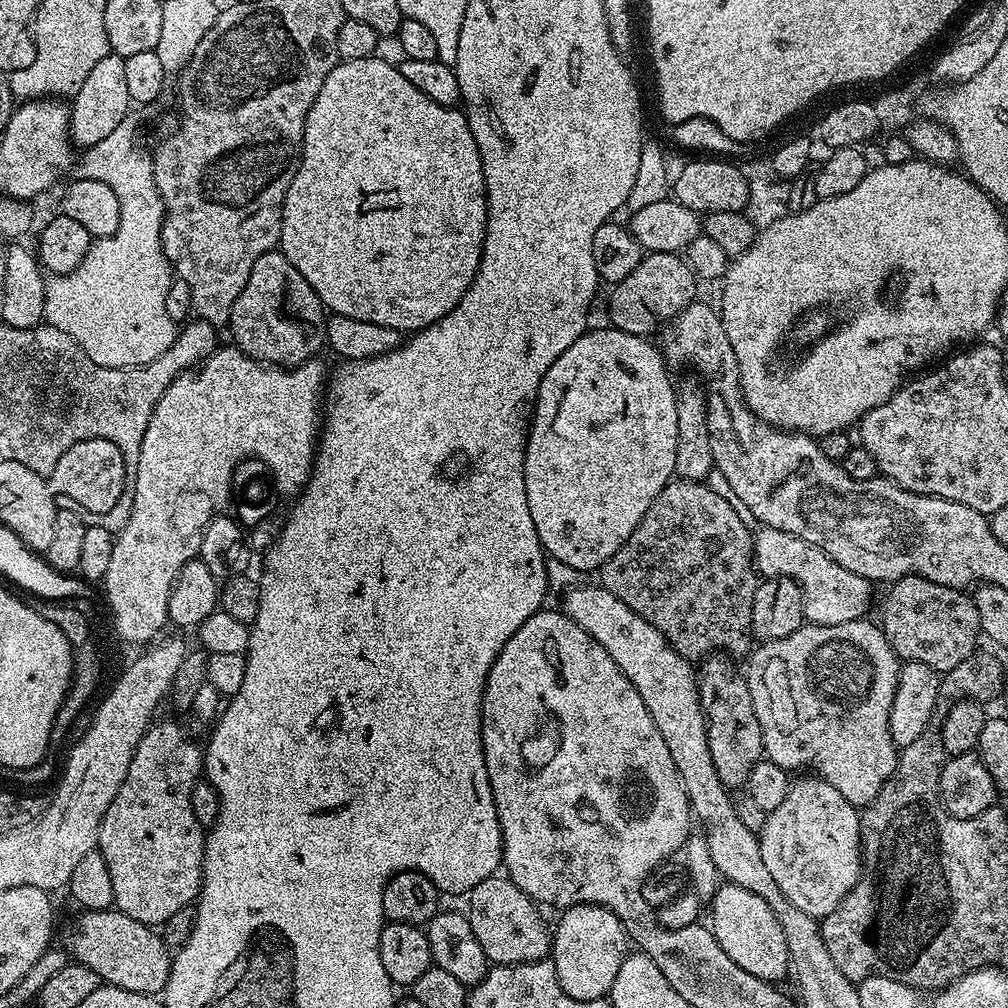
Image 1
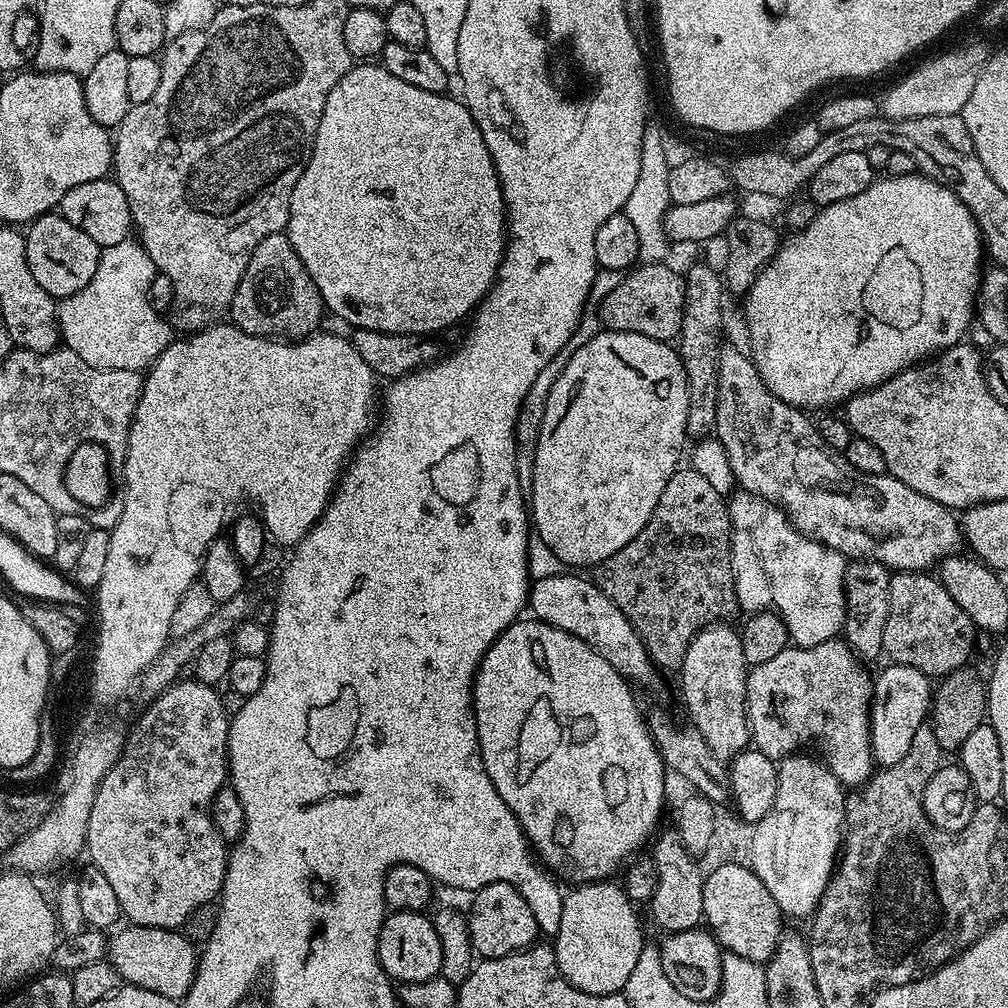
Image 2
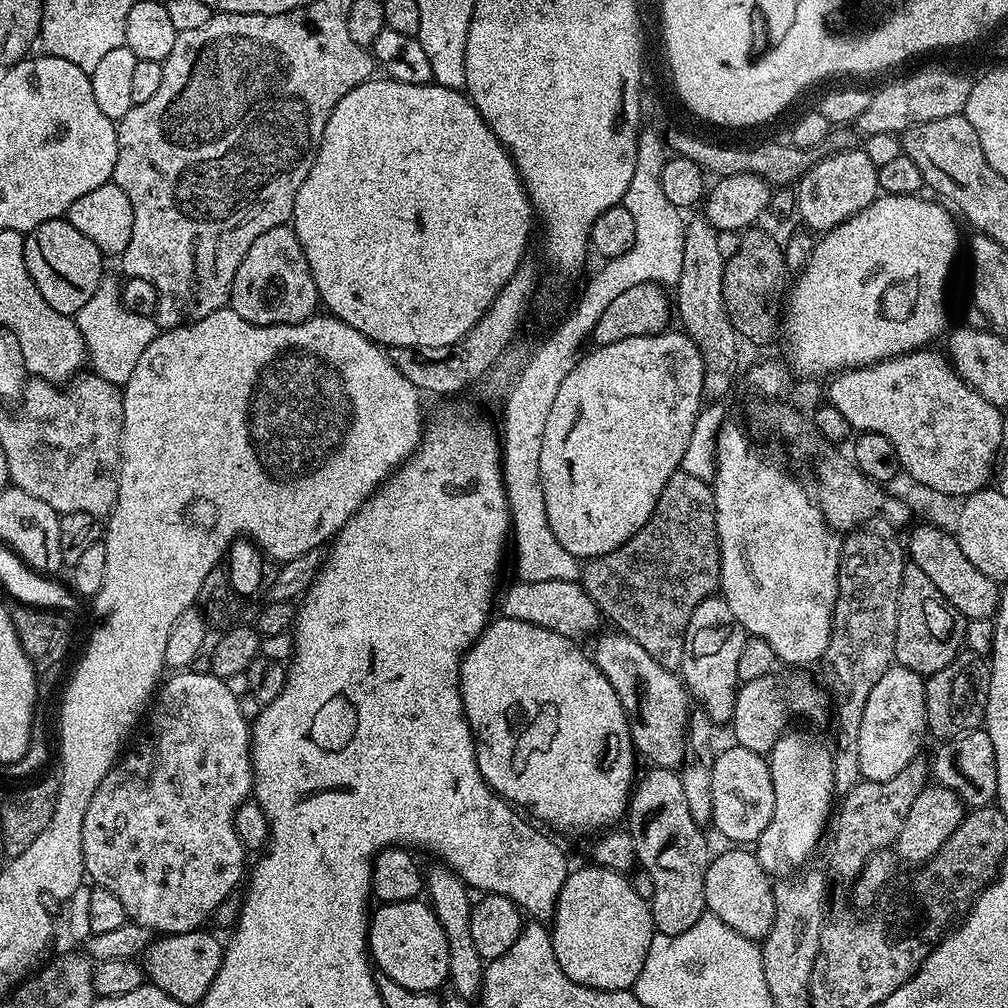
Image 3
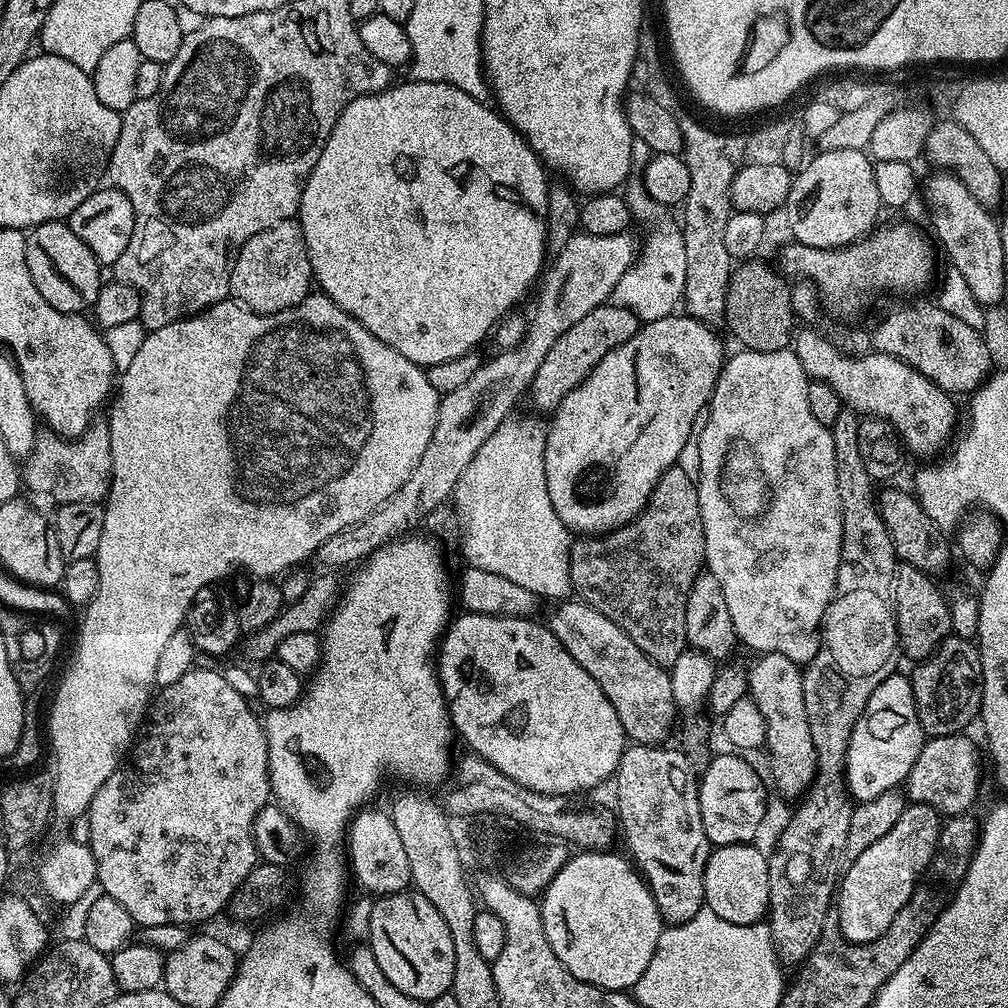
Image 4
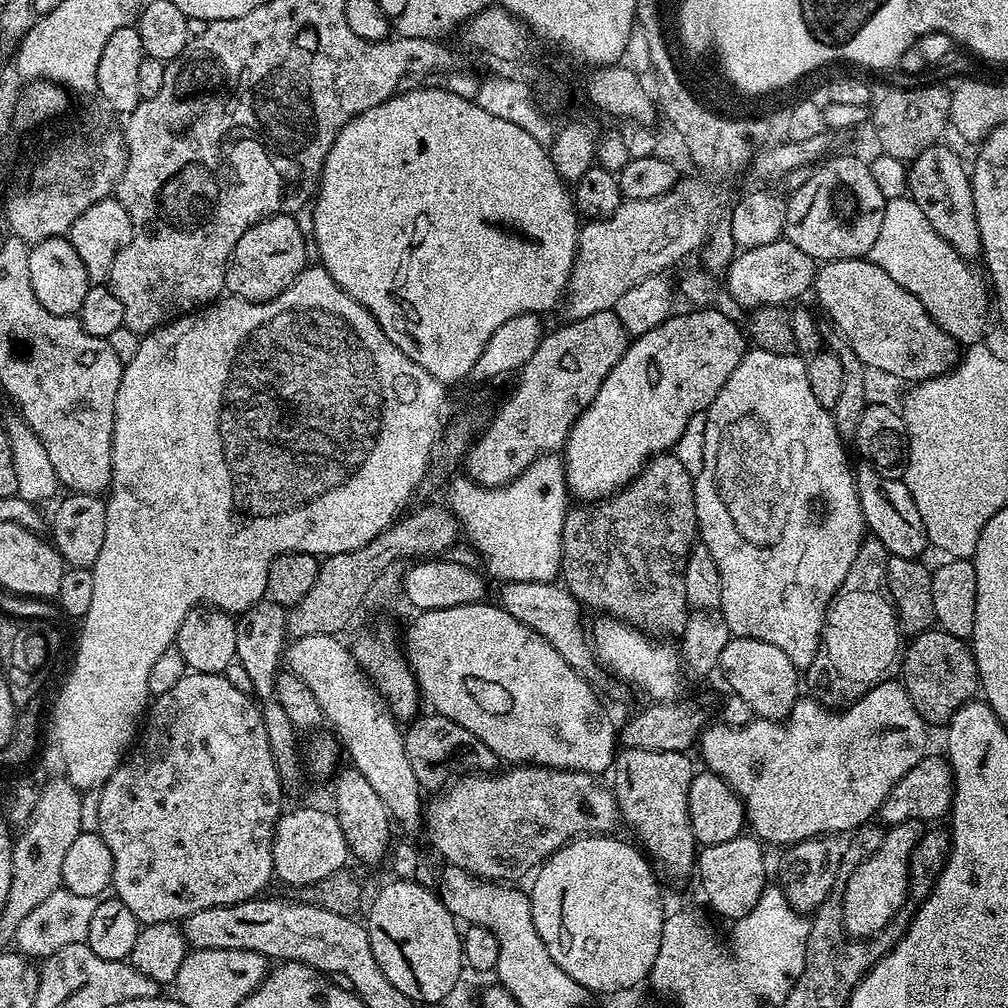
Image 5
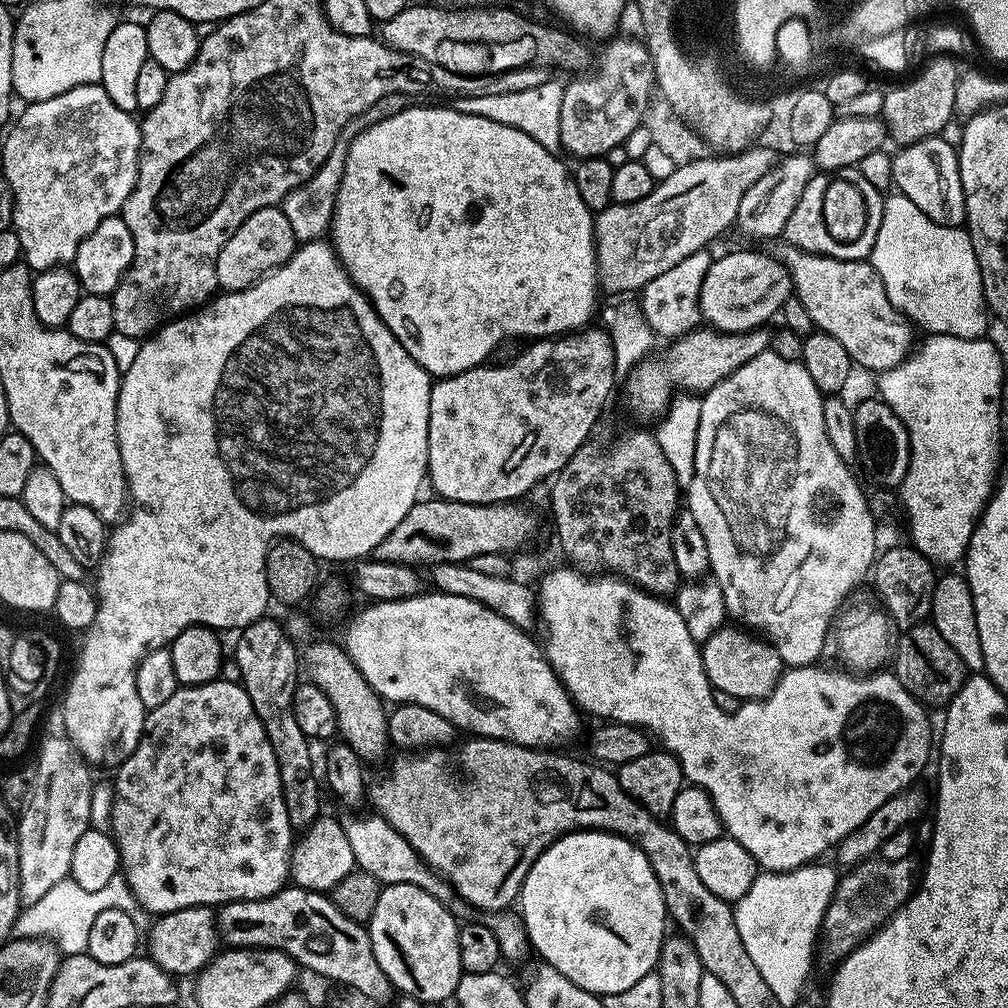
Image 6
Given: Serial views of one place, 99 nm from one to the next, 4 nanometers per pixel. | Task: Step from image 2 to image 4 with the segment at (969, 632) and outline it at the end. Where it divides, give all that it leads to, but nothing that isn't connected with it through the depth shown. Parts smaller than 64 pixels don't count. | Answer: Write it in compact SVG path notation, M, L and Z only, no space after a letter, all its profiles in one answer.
M900 562L896 565L896 581L892 587L892 595L896 597L896 629L900 635L899 651L903 655L905 652L912 662L919 662L931 656L932 651L952 632L949 601L945 593L940 593L939 586L932 580L935 579L929 573L918 570L913 564Z

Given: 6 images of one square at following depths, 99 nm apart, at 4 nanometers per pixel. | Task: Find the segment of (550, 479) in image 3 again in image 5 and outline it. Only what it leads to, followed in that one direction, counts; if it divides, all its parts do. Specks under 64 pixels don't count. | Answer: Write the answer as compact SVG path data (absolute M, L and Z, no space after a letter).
M697 307L681 316L669 315L668 319L654 326L654 330L635 337L610 374L606 374L598 394L594 394L590 404L572 424L568 441L562 449L564 482L577 501L599 502L620 491L644 469L652 457L675 449L690 418L704 412L722 386L726 386L726 378L734 374L744 357L746 332L726 313L712 307Z

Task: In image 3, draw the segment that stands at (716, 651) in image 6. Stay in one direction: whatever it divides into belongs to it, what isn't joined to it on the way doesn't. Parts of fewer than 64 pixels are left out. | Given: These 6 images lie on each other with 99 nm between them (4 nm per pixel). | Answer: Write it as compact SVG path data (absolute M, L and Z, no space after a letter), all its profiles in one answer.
M784 731L766 756L770 778L774 778L774 818L770 818L770 826L756 841L754 851L758 862L770 874L775 873L775 868L796 868L811 858L824 827L827 824L829 827L828 815L834 812L832 796L837 795L833 749L812 732L792 731Z

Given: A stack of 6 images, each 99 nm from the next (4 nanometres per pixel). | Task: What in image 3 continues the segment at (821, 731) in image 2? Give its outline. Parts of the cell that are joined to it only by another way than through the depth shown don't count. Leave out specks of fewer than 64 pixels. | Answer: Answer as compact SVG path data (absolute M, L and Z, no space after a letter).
M796 670L793 676L769 674L754 681L741 683L736 689L734 714L730 729L736 735L735 743L746 750L761 754L772 751L774 742L789 727L788 715L805 716L808 720L827 721L830 716L830 701L821 685L815 679L803 676Z

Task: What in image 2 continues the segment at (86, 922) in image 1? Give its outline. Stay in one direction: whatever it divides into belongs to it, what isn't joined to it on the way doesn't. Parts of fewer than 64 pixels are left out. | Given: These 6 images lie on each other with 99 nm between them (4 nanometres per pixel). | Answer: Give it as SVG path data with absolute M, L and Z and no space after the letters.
M124 927L115 933L116 937L113 935L109 939L106 957L108 963L112 964L119 974L121 981L146 990L154 990L154 994L162 994L171 1000L183 1001L184 995L194 982L198 959L197 945L188 940L180 930Z

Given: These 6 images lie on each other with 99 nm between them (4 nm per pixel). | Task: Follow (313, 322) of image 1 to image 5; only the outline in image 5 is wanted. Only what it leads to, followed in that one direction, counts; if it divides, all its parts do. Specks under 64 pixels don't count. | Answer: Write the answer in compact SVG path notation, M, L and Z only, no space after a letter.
M295 215L271 216L246 230L234 246L234 254L228 261L224 287L241 300L273 300L282 294L309 267L310 244L299 229Z

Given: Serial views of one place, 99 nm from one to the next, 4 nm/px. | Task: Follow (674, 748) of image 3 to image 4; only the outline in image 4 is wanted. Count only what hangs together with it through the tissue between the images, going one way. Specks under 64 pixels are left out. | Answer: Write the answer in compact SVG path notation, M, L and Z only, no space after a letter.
M568 598L553 608L556 609L546 619L546 627L562 642L570 658L602 686L602 694L610 698L610 706L614 706L614 714L618 714L618 722L622 722L625 737L637 744L663 745L678 717L668 672L660 669L648 652L638 650L638 646L630 642L630 634L610 622L606 614L598 614L594 606L579 598Z

